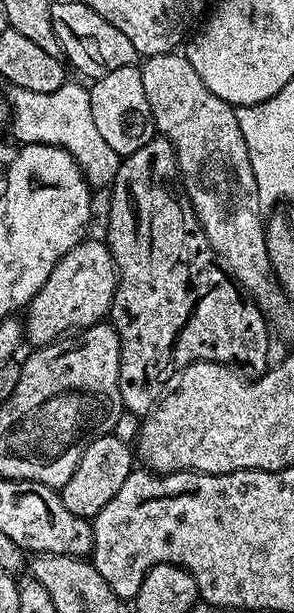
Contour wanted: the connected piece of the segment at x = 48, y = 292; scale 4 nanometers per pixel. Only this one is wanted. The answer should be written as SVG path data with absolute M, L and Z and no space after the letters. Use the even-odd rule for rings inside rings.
M92 236L86 237L75 248L71 248L68 252L59 259L55 264L55 268L51 272L51 276L47 276L47 284L43 284L43 288L39 288L39 292L35 292L35 296L29 301L27 309L23 314L23 338L26 343L30 342L30 347L40 348L49 345L50 342L56 342L58 338L68 335L70 332L80 332L85 329L86 326L96 326L102 321L109 313L109 305L113 303L113 297L117 291L117 265L115 260L111 256L108 245L104 241L101 242L97 238Z

